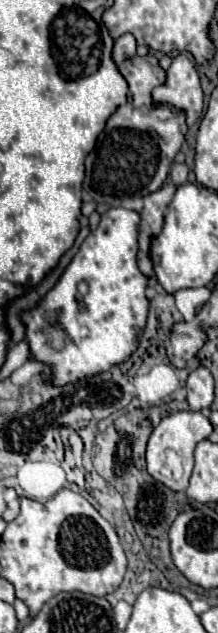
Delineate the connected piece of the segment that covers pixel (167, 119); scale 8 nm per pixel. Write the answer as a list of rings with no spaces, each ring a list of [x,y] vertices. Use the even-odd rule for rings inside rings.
[[[155,55],[131,57],[119,65],[121,75],[129,83],[127,105],[121,105],[107,121],[105,135],[99,135],[97,147],[85,159],[83,191],[99,205],[109,205],[113,197],[149,195],[157,191],[169,175],[175,155],[185,143],[185,113],[167,105],[155,105],[151,91],[167,81],[167,71],[159,67]]]

